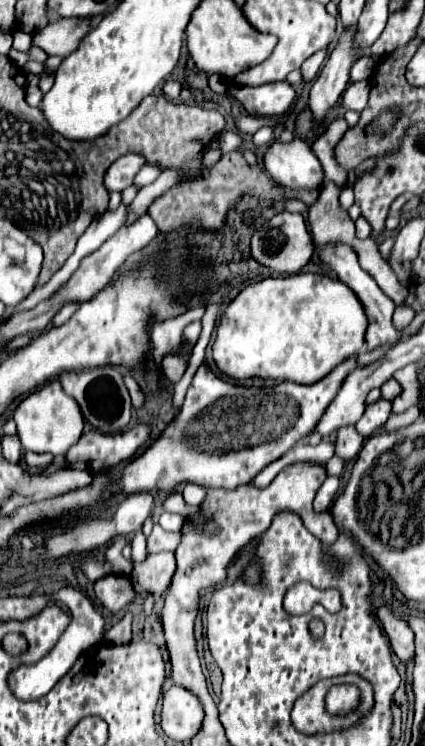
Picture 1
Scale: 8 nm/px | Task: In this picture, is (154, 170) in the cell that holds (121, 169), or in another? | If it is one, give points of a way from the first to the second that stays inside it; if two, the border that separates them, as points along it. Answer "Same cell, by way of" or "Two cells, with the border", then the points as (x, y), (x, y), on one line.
Two cells, with the border (133, 185), (136, 174), (139, 174), (139, 171), (147, 163)

